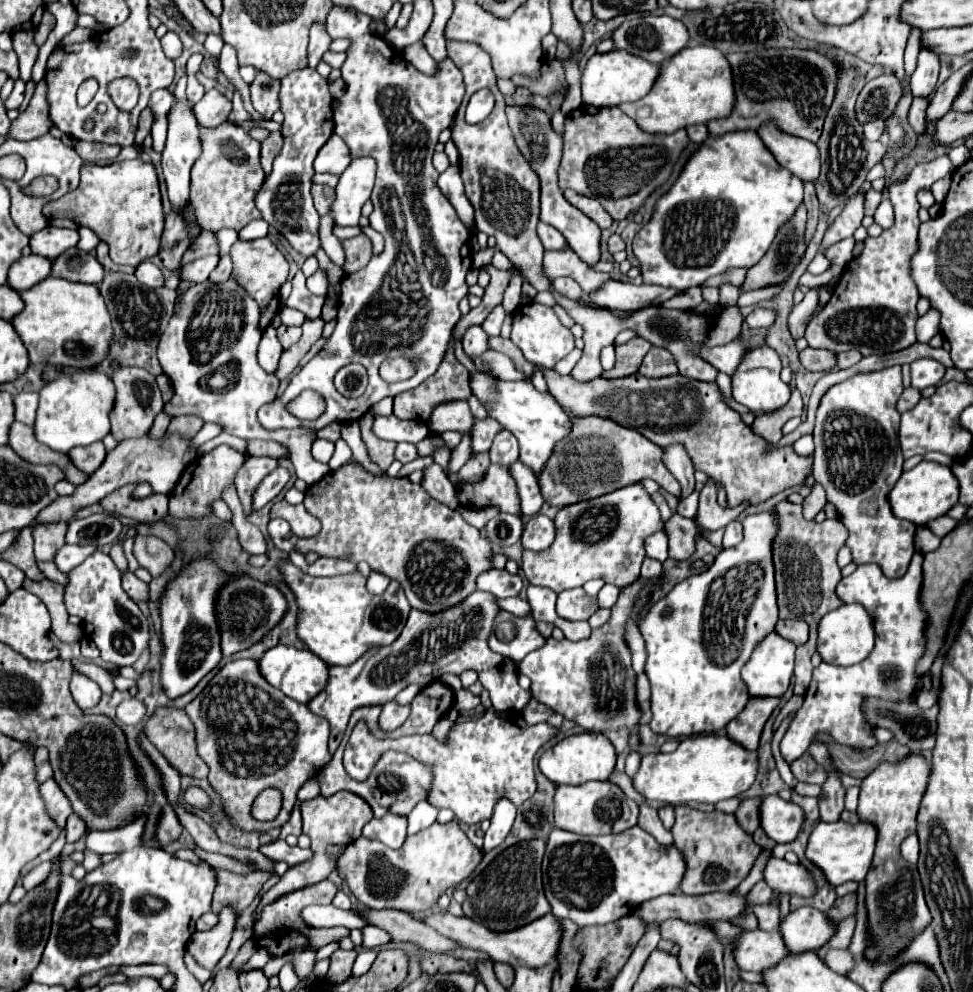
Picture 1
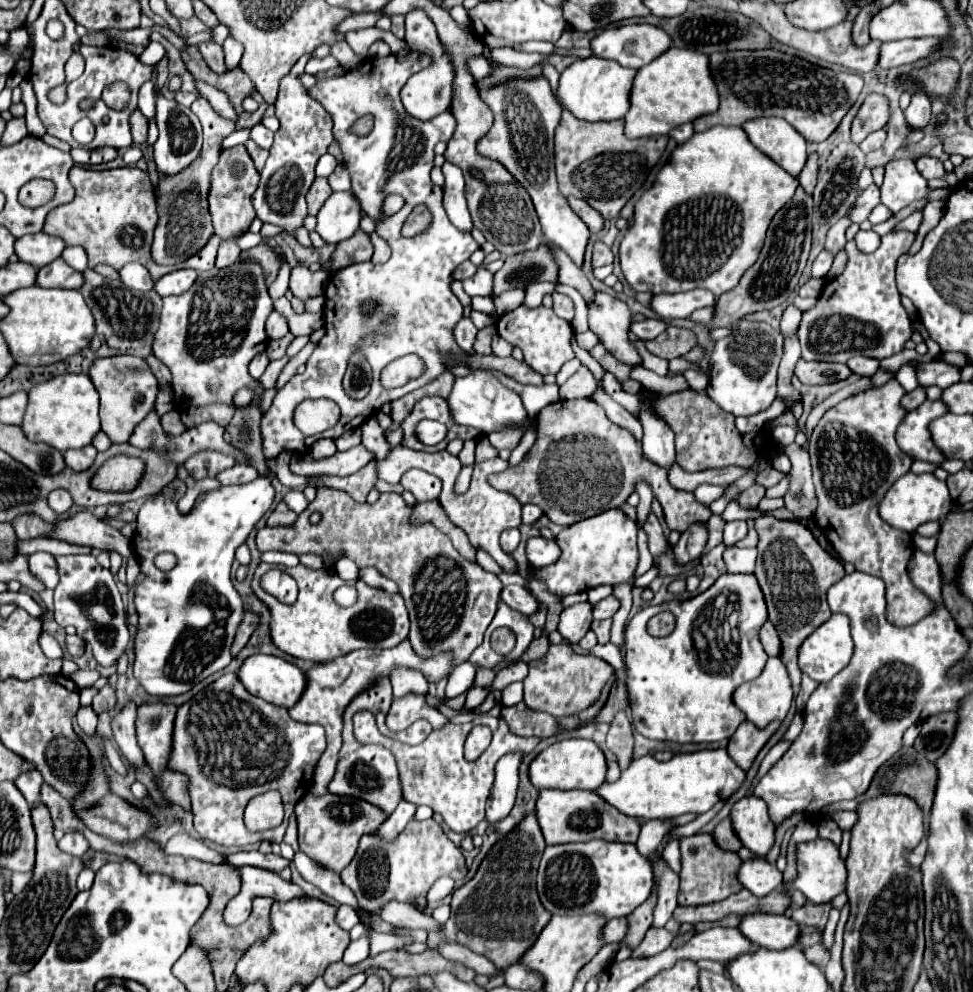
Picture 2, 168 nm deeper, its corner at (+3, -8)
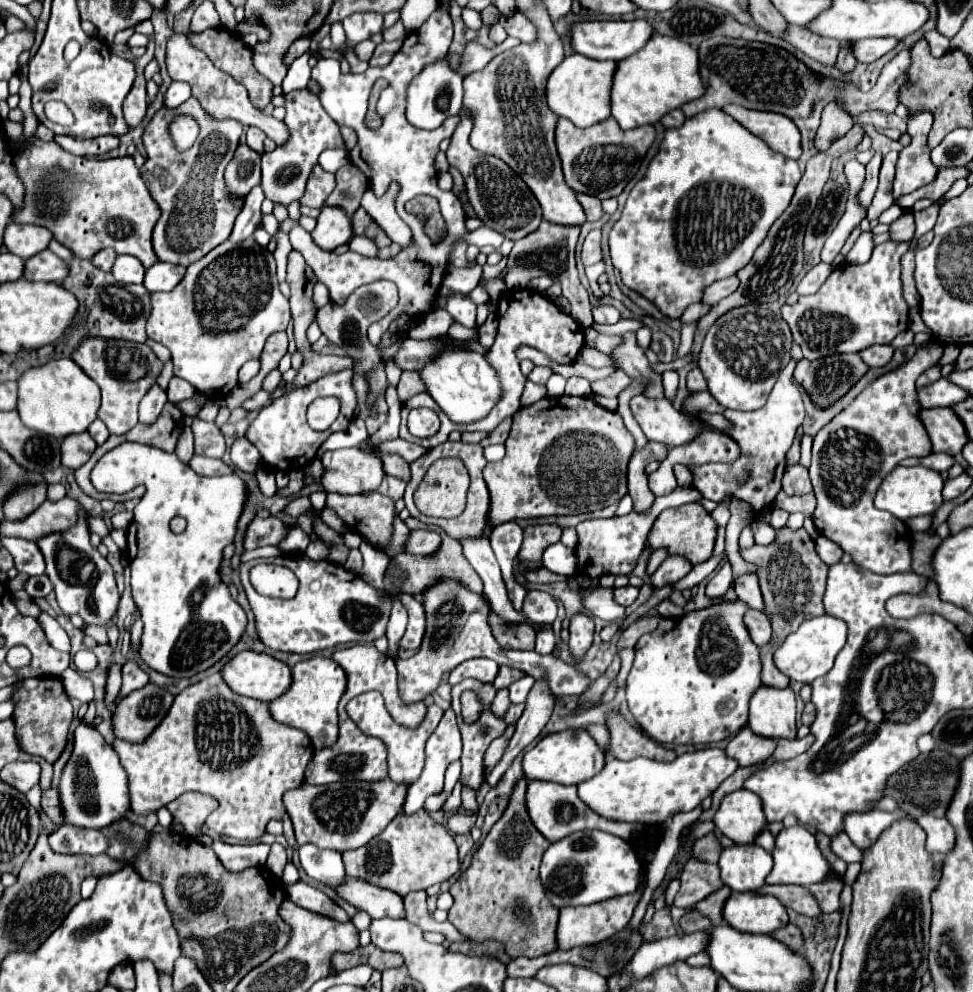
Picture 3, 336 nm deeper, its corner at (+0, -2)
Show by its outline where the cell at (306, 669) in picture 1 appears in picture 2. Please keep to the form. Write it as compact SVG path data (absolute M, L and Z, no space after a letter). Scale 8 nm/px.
M251 655L241 665L237 677L249 693L291 709L307 687L307 675L297 665L275 655Z

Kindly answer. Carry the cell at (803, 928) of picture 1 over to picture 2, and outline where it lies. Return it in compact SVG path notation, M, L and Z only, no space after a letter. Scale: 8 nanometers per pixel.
M767 913L743 917L739 929L755 945L773 949L773 951L795 947L801 935L797 921L785 915L767 915Z

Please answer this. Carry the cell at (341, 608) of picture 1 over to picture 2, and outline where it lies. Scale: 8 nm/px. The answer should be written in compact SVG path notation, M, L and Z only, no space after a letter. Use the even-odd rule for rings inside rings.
M261 563L255 571L255 577L251 581L251 587L255 595L269 605L271 609L271 639L273 643L283 651L299 659L307 659L311 663L331 663L355 649L389 649L393 645L399 645L407 633L409 633L409 617L403 603L403 597L399 593L387 593L381 589L373 589L365 585L361 579L357 581L343 581L337 573L331 571L313 571L303 565L297 565L293 569L285 569L297 585L299 585L299 597L295 603L279 603L273 595L269 595L261 587L261 575L265 571L273 569L269 563ZM341 585L355 585L359 591L359 599L353 607L339 607L333 601L333 591Z

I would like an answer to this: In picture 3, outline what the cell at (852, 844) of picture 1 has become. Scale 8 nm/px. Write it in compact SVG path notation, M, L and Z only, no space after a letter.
M802 825L790 827L790 829L782 829L776 837L774 849L772 849L772 859L774 859L774 867L766 877L768 885L812 885L812 883L820 883L828 877L828 861L820 855L820 849L816 847L816 837Z

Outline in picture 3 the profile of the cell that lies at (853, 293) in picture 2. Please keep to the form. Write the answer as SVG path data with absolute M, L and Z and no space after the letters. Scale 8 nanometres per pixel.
M886 241L874 247L868 263L836 267L818 293L798 297L794 305L782 307L782 317L790 325L792 337L800 345L804 359L814 361L832 353L888 345L898 333L908 329L908 305L902 297L900 281L900 257L906 251L908 243Z

